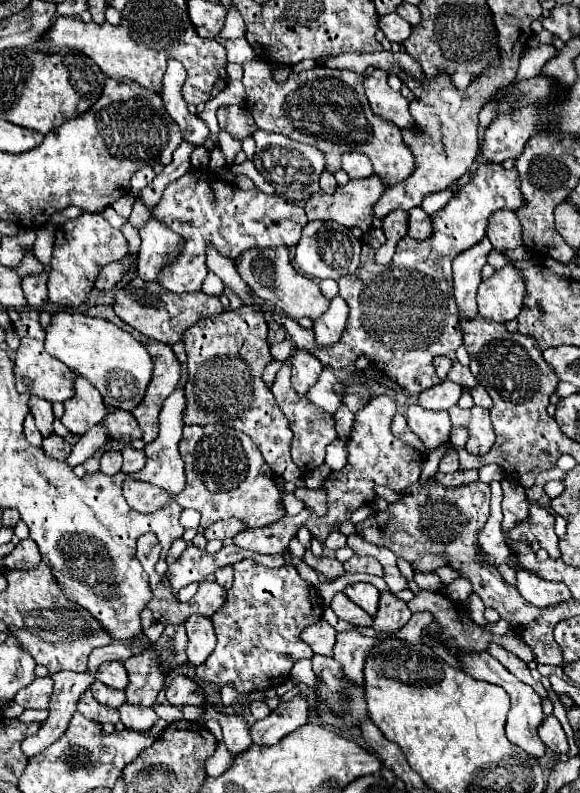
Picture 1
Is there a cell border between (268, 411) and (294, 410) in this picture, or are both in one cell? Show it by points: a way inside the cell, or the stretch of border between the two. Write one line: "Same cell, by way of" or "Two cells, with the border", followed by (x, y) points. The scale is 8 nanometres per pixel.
Two cells, with the border (271, 390), (276, 403), (287, 417), (291, 432), (293, 433), (290, 443), (292, 461), (305, 474)

